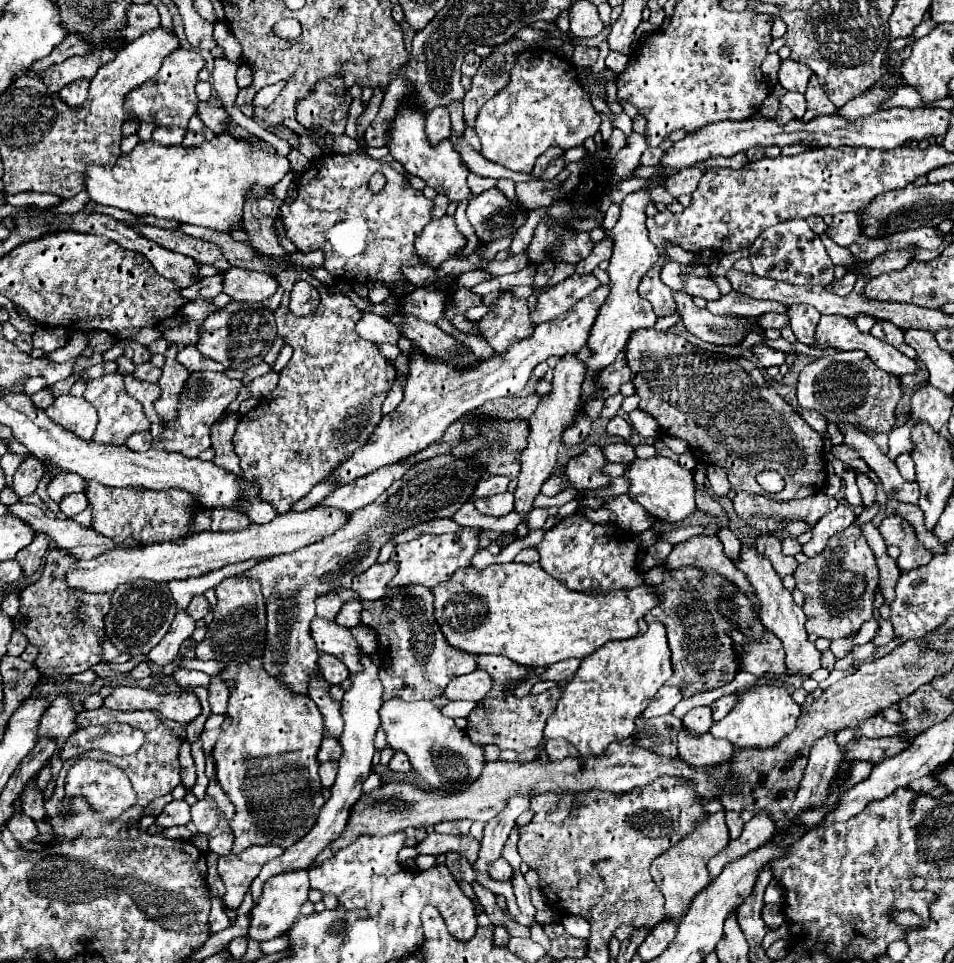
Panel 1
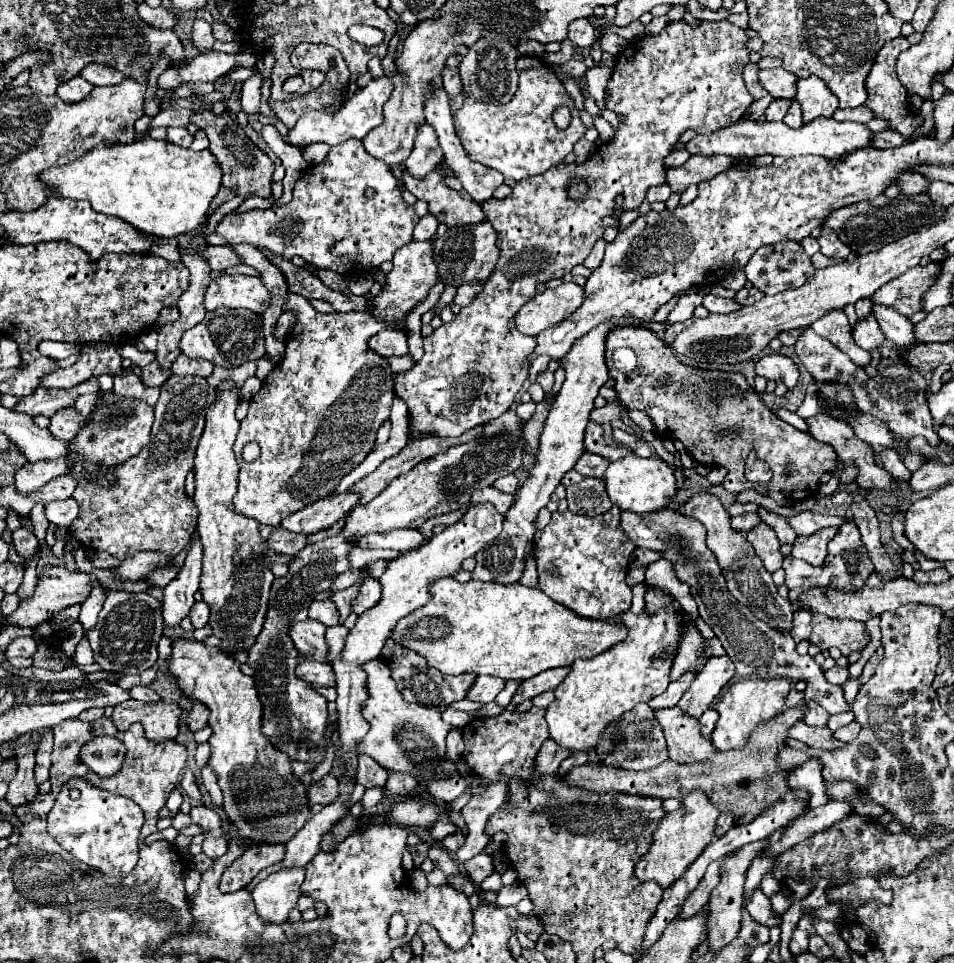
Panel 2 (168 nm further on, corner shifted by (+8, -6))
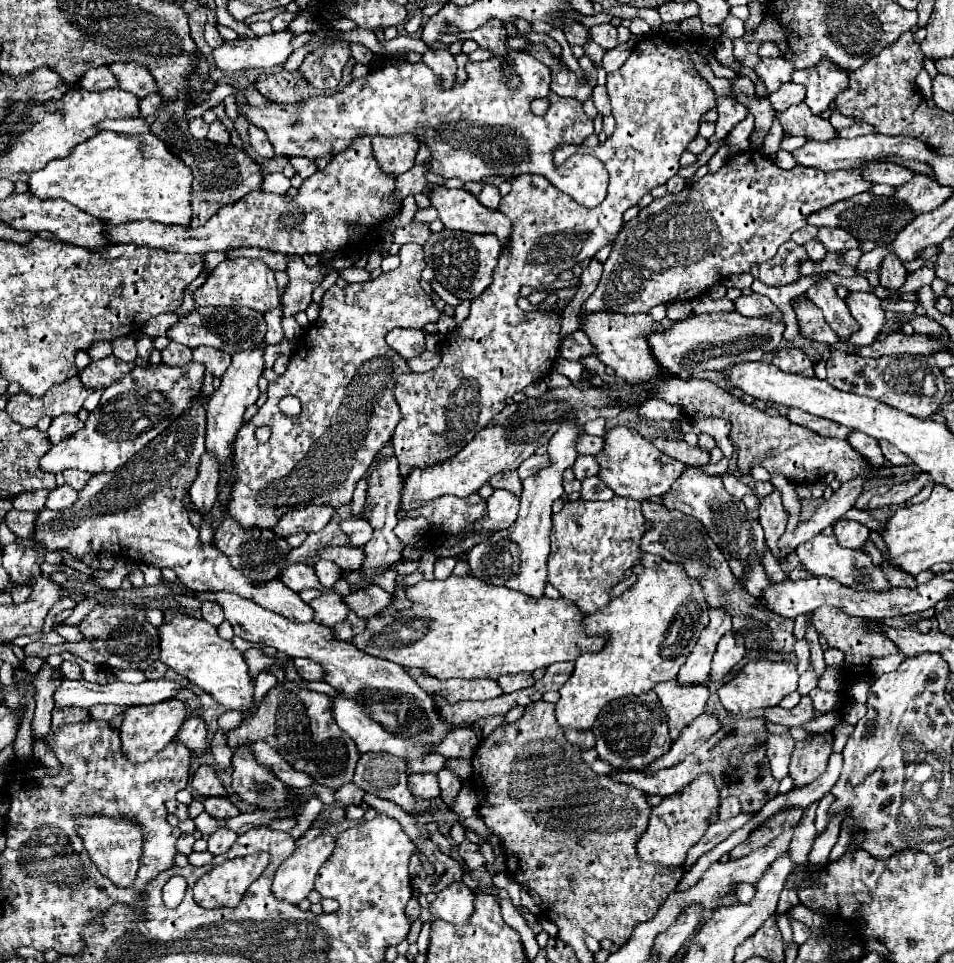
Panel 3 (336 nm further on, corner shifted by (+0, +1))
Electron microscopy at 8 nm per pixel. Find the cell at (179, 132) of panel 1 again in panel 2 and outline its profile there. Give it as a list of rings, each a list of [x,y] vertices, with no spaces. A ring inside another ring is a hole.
[[[167,128],[167,140],[169,140],[171,144],[189,148],[191,142],[193,142],[193,136],[187,132],[187,128]]]

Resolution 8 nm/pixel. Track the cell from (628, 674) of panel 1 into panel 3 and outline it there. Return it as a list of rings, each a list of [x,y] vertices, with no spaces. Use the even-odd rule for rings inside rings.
[[[661,561],[657,567],[645,569],[637,583],[613,599],[605,611],[585,617],[589,635],[603,633],[609,639],[599,653],[577,657],[575,671],[559,689],[561,699],[555,705],[557,723],[577,731],[591,729],[601,709],[613,699],[643,695],[657,683],[675,679],[709,623],[707,613],[709,607],[699,583],[687,577],[681,565]]]

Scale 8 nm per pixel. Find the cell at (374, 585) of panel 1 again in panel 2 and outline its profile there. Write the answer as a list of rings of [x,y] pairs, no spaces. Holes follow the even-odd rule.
[[[367,578],[357,594],[357,598],[353,600],[351,612],[355,614],[363,614],[365,610],[373,608],[373,604],[377,604],[381,598],[381,584],[375,578]]]

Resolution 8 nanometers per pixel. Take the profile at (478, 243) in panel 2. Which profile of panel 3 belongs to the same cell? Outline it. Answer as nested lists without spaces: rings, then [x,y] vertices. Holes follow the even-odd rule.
[[[443,229],[439,233],[433,233],[429,241],[423,245],[423,249],[425,249],[425,261],[435,271],[437,281],[453,295],[461,299],[473,299],[489,287],[491,273],[499,259],[501,243],[497,235],[485,235],[485,233],[479,235],[479,233]]]

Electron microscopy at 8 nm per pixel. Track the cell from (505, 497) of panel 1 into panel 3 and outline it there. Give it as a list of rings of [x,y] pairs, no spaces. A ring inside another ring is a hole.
[[[509,471],[509,473],[497,473],[489,479],[489,485],[493,489],[507,489],[511,491],[515,497],[521,495],[521,479],[515,471]]]

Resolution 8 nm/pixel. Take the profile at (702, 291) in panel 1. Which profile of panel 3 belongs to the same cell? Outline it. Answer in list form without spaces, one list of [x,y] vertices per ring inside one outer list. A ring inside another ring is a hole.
[[[751,293],[751,295],[741,295],[733,301],[735,311],[745,315],[745,317],[757,317],[757,315],[773,315],[773,319],[781,319],[781,311],[763,295]]]

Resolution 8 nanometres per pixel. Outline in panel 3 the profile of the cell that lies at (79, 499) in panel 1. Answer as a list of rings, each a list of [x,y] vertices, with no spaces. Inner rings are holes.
[[[63,485],[63,487],[53,489],[53,491],[47,495],[45,507],[51,509],[51,511],[59,511],[59,509],[67,509],[67,507],[71,507],[77,499],[79,499],[79,493],[73,491],[69,485]]]

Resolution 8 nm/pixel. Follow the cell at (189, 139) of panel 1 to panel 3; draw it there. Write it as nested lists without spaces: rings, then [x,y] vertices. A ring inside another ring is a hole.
[[[213,121],[213,123],[209,125],[209,135],[207,135],[207,139],[209,139],[209,141],[215,141],[215,143],[227,145],[227,143],[229,143],[229,133],[225,131],[225,127],[221,127],[221,123]]]

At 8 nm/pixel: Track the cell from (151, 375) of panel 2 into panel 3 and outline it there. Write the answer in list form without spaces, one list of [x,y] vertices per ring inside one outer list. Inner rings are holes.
[[[171,341],[171,343],[161,351],[161,357],[163,357],[161,363],[169,365],[169,367],[181,367],[181,365],[185,365],[185,363],[191,361],[191,349],[185,347],[185,345],[179,345],[179,343],[175,343],[175,341]]]

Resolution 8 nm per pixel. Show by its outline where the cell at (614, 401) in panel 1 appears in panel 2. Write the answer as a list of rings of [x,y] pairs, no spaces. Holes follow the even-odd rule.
[[[589,422],[585,430],[585,450],[591,454],[599,454],[603,458],[619,460],[627,454],[632,453],[631,449],[624,446],[610,446],[603,440],[603,428],[597,422]]]

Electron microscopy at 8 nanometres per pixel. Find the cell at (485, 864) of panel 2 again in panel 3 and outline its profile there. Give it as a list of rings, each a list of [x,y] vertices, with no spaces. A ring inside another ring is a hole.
[[[461,843],[459,845],[459,855],[465,859],[465,863],[467,863],[469,869],[479,869],[479,867],[485,865],[485,857],[481,855],[479,845],[475,845],[475,843],[465,843],[465,847]]]

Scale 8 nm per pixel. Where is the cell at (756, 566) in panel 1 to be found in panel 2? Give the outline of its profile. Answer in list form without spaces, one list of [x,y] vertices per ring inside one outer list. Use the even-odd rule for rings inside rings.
[[[697,492],[693,494],[683,506],[677,506],[677,510],[685,516],[691,516],[691,518],[697,518],[705,528],[707,528],[707,546],[709,550],[715,554],[719,566],[721,566],[721,572],[727,580],[727,588],[729,592],[745,606],[751,608],[751,612],[767,622],[769,626],[773,628],[779,628],[779,630],[789,630],[791,628],[791,622],[793,622],[793,610],[791,610],[791,604],[787,598],[781,598],[777,594],[777,586],[773,584],[773,578],[771,574],[765,570],[761,558],[755,554],[753,546],[745,540],[745,536],[741,532],[735,532],[731,528],[731,516],[727,514],[727,510],[721,506],[719,498],[715,494],[709,494],[709,492]]]

